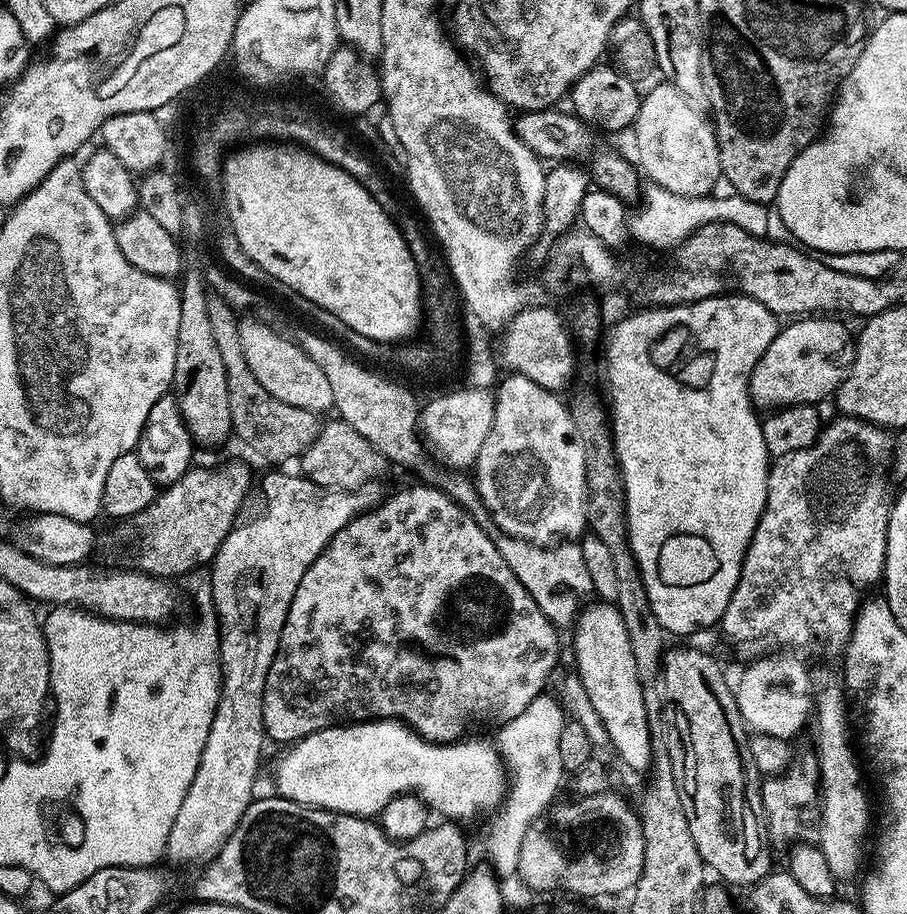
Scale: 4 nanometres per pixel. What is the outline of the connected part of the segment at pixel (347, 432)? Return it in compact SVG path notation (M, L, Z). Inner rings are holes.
M332 418L329 424L327 421L321 427L318 438L314 438L312 445L299 457L299 464L299 471L318 486L337 488L343 492L353 492L362 486L379 481L379 476L390 468L389 461L384 459L380 451L370 446L370 442L366 442L366 438L362 438L362 434L354 430L354 426L339 418Z

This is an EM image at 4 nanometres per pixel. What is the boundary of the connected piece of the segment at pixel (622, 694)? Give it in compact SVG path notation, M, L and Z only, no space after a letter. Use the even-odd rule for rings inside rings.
M592 602L581 608L580 615L576 617L574 625L574 633L572 644L576 647L576 668L575 675L580 677L582 686L586 686L586 694L590 694L590 706L594 706L594 710L598 714L598 718L606 726L606 734L610 734L610 742L612 749L616 752L619 762L625 764L632 772L647 773L652 767L652 735L650 734L650 726L648 725L648 711L646 710L646 702L644 701L644 687L640 685L638 678L638 666L634 666L634 653L630 651L630 638L626 635L626 622L622 622L622 614L616 609L615 603L612 602Z

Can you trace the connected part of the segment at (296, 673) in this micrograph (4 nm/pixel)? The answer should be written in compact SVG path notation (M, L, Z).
M420 484L417 488L404 488L401 492L396 492L380 501L376 507L371 508L369 512L363 512L362 515L356 516L342 530L338 530L338 534L334 534L334 538L324 547L318 559L312 563L310 570L306 570L306 574L302 574L302 582L298 582L298 590L294 594L294 602L288 611L286 618L286 626L282 630L282 638L280 639L280 649L276 651L274 662L270 666L270 674L266 678L266 690L264 691L264 701L262 702L262 718L264 719L264 731L269 741L277 740L283 746L291 745L293 742L309 736L312 732L317 732L323 728L331 728L339 726L345 722L359 722L361 720L403 720L409 728L415 728L419 736L424 739L433 741L438 744L455 744L457 740L463 740L475 728L480 728L483 724L495 724L501 726L508 724L512 719L517 718L524 710L545 691L544 688L548 684L548 679L552 676L552 671L556 668L556 659L560 656L560 636L555 624L551 624L546 618L546 614L542 614L542 610L538 610L538 602L534 602L534 598L530 598L530 594L526 590L526 586L522 586L522 582L518 582L518 578L514 578L514 570L510 570L510 566L506 566L506 562L502 558L502 554L498 554L496 549L496 541L491 535L484 533L485 529L480 523L471 516L465 508L454 503L445 492L441 492L435 486Z

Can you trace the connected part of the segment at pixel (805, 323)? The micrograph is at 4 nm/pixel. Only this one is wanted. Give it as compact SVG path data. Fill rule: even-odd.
M816 314L811 318L796 318L791 322L785 323L788 324L779 329L777 331L776 337L774 338L774 342L770 342L770 346L764 353L762 354L762 358L758 363L754 366L754 370L752 371L752 377L750 378L750 382L748 383L748 393L750 394L750 398L752 399L753 405L757 409L760 410L775 410L777 408L790 408L794 404L811 404L813 406L819 405L821 402L819 400L824 400L833 395L836 389L839 388L840 384L843 382L845 376L848 374L848 368L852 364L852 359L854 358L854 354L856 353L856 341L854 339L854 332L851 332L850 329L847 328L846 325L843 324L843 319L840 318L829 318L824 314Z

